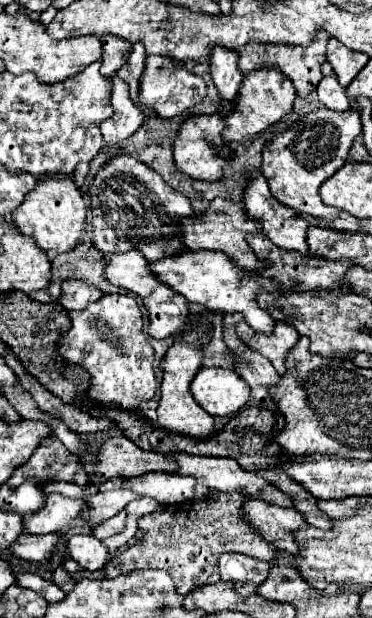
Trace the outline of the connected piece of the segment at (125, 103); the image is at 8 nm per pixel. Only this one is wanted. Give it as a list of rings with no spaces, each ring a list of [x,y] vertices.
[[[113,75],[111,105],[115,109],[113,117],[101,123],[101,133],[103,133],[105,145],[115,145],[115,143],[129,139],[145,121],[145,115],[129,99],[127,85],[117,75]]]

